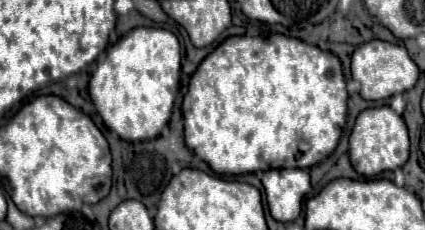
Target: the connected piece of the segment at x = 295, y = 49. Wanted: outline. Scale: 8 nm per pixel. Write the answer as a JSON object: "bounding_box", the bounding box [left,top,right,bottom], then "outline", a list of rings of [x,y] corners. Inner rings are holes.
{"bounding_box":[183,34,347,174],"outline":[[[271,34],[271,36],[231,36],[225,42],[221,42],[205,60],[203,66],[195,70],[189,82],[189,92],[183,98],[183,120],[185,120],[185,144],[187,148],[197,154],[201,160],[205,160],[213,172],[217,174],[247,174],[247,172],[259,172],[259,170],[269,170],[269,168],[311,168],[313,164],[319,164],[325,160],[337,146],[341,128],[345,126],[347,118],[347,88],[345,88],[345,78],[343,78],[343,68],[339,58],[333,52],[323,52],[321,48],[307,44],[299,38],[289,38],[283,34]]]}

